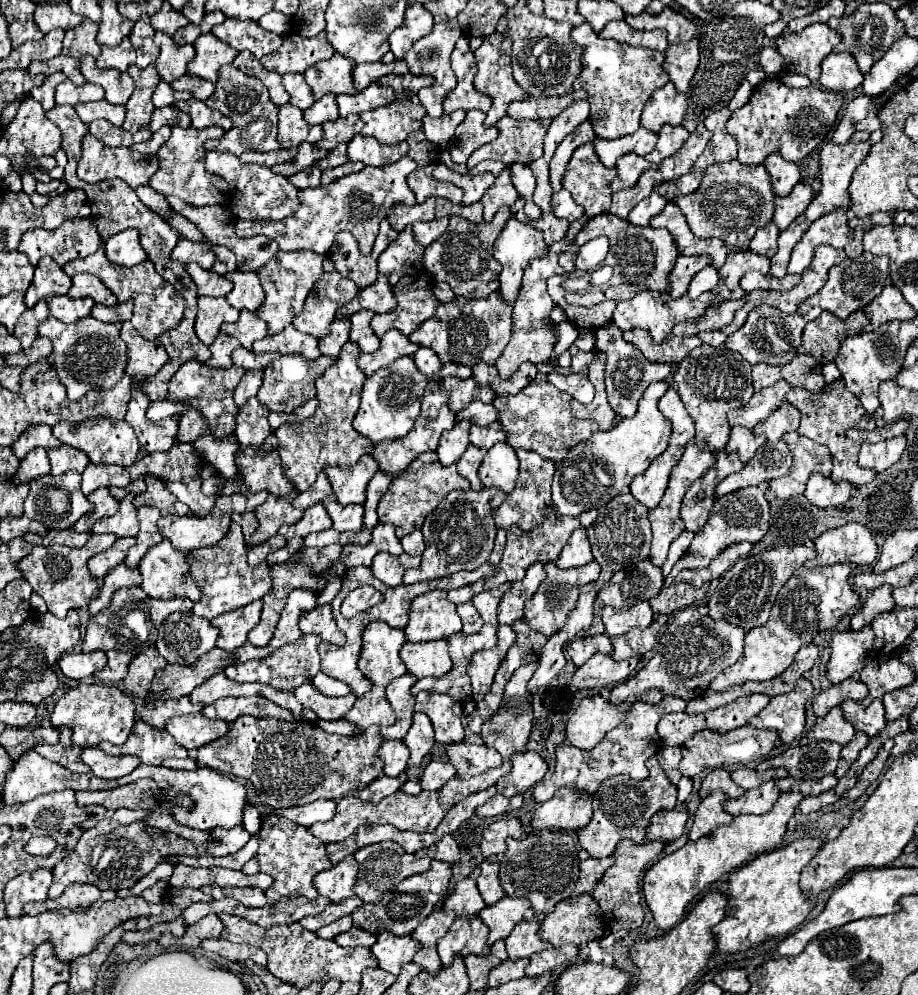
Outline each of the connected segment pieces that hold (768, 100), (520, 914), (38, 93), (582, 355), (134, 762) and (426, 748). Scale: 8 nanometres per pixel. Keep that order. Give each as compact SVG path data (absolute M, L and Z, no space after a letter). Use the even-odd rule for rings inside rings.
M764 80L754 88L750 102L734 110L726 122L728 134L738 142L736 160L742 164L762 164L768 154L778 152L788 162L800 162L830 134L842 102L842 94L832 90L822 90L816 86L790 88L780 80Z
M504 896L494 906L486 906L480 912L480 918L490 928L488 946L492 946L496 940L506 938L512 932L512 928L524 920L528 910L530 910L528 900L524 900L524 898L508 898L508 896Z
M56 74L56 76L48 76L48 78L44 80L42 86L32 88L30 96L32 96L34 100L38 100L46 112L52 110L52 108L54 108L54 92L56 92L56 86L58 86L64 78L66 78L66 76L60 76L60 74Z
M578 352L576 356L572 356L572 372L586 374L586 368L592 360L594 360L594 352Z
M84 748L82 750L82 762L90 766L92 774L98 778L120 778L130 774L138 764L140 758L136 756L108 756L100 748Z
M414 714L412 726L408 730L408 734L402 738L402 742L408 746L410 750L410 758L408 758L408 768L416 768L420 766L422 758L432 750L434 746L434 730L432 724L428 720L428 716L424 714Z

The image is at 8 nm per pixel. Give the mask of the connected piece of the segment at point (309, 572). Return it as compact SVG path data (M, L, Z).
M336 544L336 546L328 546L328 548L322 548L322 550L316 550L316 548L302 548L296 552L296 556L288 558L286 562L282 564L276 564L270 568L270 578L272 578L272 588L270 592L262 598L264 600L264 608L262 608L262 618L258 622L258 626L254 626L250 632L248 632L248 640L254 644L254 646L268 646L272 636L274 636L274 630L276 630L276 624L278 624L278 618L280 618L280 612L284 610L286 606L286 598L288 598L288 592L292 588L310 588L310 590L324 590L324 584L326 580L330 580L332 576L344 576L346 568L344 564L340 564L340 552L342 548Z

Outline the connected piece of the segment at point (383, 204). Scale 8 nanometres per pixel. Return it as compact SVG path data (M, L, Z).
M404 156L394 164L374 168L366 166L356 174L342 176L332 184L322 184L318 188L300 190L300 208L296 214L286 216L280 222L274 220L236 220L236 234L240 238L250 238L264 234L278 242L280 250L312 250L320 254L328 254L330 246L334 244L334 236L342 230L348 230L356 240L360 254L370 254L374 238L378 234L378 224L388 216L388 210L394 204L416 204L414 192L406 184L406 176L416 170L412 158Z

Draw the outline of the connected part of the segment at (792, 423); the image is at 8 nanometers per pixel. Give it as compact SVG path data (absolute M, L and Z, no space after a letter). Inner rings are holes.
M784 400L784 404L776 412L772 412L772 416L764 424L758 424L752 432L756 436L764 434L770 442L776 442L782 438L782 434L796 430L798 422L800 422L800 412L790 402Z

